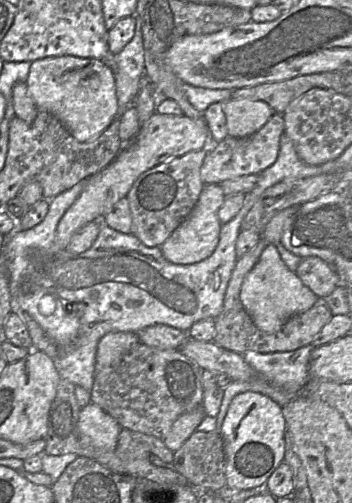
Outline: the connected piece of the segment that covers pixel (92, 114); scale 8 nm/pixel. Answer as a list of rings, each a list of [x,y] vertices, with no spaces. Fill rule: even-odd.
[[[76,56],[39,59],[31,62],[26,85],[38,109],[56,117],[81,143],[96,139],[119,114],[114,73],[105,61]]]

